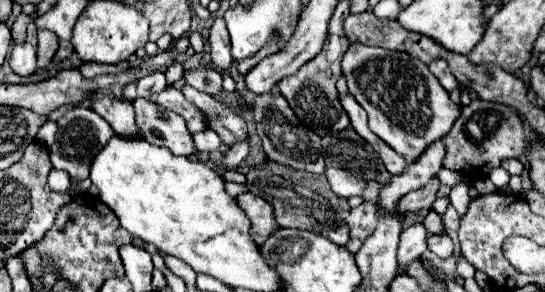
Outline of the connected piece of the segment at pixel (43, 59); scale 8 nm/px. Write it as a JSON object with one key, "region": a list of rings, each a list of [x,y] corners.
{"region":[[[40,29],[38,31],[38,55],[36,55],[40,69],[46,69],[50,65],[56,49],[58,49],[58,37],[48,29]]]}

